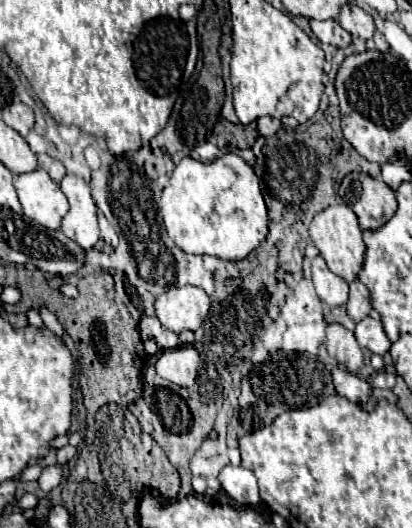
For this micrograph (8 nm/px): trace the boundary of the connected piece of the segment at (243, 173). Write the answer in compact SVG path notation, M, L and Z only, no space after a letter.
M225 154L211 164L183 158L157 202L169 238L187 254L209 254L221 260L243 260L267 236L267 206L253 168L237 154Z

